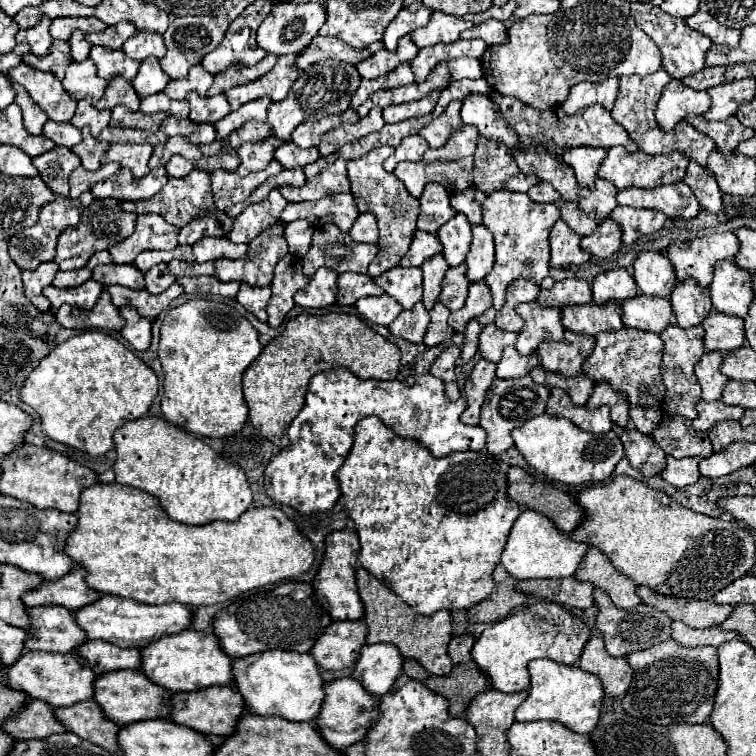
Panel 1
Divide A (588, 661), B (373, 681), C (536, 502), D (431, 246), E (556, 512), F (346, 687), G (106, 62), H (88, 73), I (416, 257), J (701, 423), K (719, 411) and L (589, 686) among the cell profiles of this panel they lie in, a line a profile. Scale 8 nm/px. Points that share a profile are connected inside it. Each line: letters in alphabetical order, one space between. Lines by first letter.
A
B
C E
D I
F
G
H
J K
L

